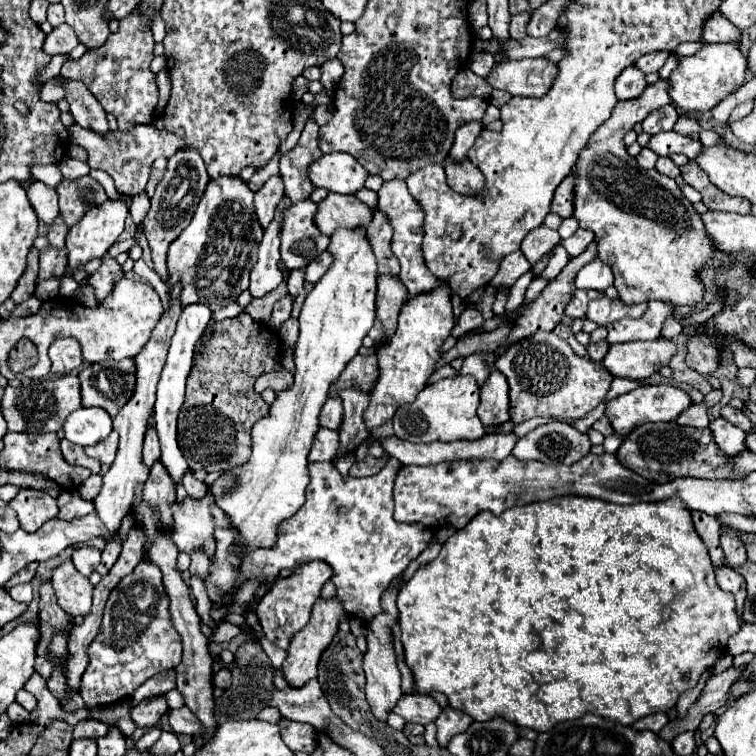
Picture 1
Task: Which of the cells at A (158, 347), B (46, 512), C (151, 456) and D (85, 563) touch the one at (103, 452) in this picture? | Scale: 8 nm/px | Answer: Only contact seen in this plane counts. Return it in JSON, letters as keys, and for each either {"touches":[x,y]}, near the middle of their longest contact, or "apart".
{"A":{"touches":[117,445]},"B":"apart","C":"apart","D":"apart"}

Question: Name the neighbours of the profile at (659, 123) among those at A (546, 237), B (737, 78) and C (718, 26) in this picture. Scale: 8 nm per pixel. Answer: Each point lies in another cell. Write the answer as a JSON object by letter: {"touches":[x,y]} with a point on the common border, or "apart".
{"A":"apart","B":{"touches":[676,106]},"C":"apart"}

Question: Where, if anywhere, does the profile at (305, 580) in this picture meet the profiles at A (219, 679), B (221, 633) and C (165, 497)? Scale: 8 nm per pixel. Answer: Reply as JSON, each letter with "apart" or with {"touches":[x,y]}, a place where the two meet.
{"A":"apart","B":"apart","C":"apart"}

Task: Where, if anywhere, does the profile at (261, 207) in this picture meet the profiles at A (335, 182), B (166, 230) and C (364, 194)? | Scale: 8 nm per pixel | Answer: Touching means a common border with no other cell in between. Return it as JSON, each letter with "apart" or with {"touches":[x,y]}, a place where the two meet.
{"A":"apart","B":"apart","C":"apart"}

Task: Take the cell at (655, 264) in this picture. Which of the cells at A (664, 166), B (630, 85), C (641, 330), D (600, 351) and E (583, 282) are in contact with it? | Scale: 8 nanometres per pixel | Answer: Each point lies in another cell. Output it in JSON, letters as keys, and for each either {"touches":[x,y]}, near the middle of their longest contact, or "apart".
{"A":{"touches":[663,174]},"B":{"touches":[637,96]},"C":{"touches":[656,299]},"D":"apart","E":{"touches":[610,266]}}

